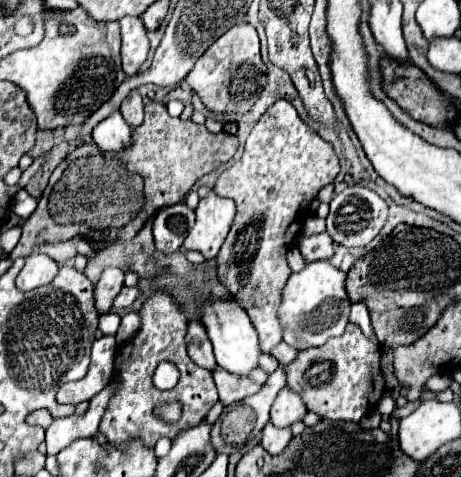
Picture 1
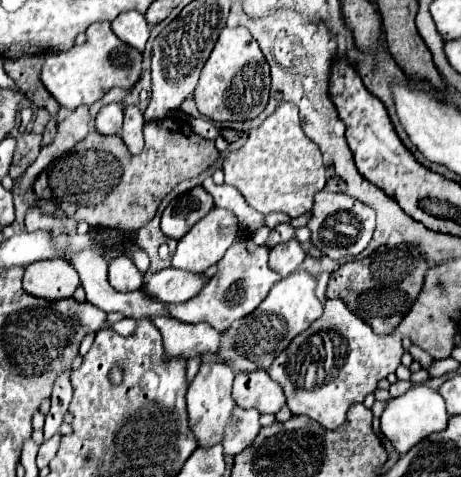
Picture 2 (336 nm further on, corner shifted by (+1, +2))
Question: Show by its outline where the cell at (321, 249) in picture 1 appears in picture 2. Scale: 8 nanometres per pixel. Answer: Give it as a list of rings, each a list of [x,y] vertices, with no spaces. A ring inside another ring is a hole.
[[[292,238],[284,244],[276,244],[270,250],[270,258],[268,264],[270,268],[274,268],[274,272],[278,272],[282,278],[286,278],[288,274],[292,274],[304,260],[304,250],[300,248],[300,244]]]

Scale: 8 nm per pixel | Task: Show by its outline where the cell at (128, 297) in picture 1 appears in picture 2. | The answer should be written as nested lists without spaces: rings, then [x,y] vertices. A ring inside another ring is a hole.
[[[166,268],[156,272],[146,284],[144,290],[152,294],[156,300],[166,302],[166,304],[180,304],[190,298],[194,298],[208,278],[204,274],[192,274],[188,270],[176,270],[176,268]]]

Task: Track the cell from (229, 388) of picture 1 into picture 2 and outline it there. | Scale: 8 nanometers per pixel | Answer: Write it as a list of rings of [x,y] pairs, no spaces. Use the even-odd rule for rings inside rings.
[[[124,318],[116,324],[112,324],[112,330],[120,336],[130,336],[134,332],[134,328],[136,328],[136,320],[132,320],[132,318]]]

